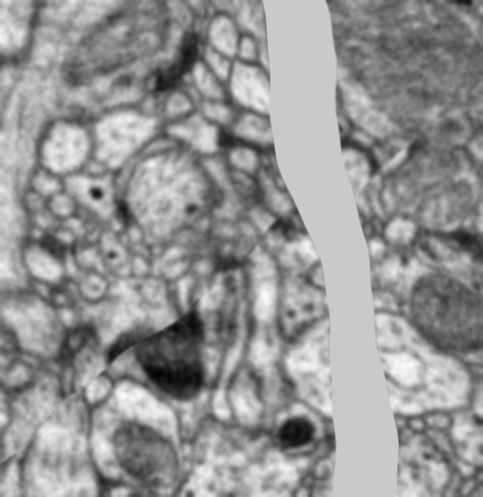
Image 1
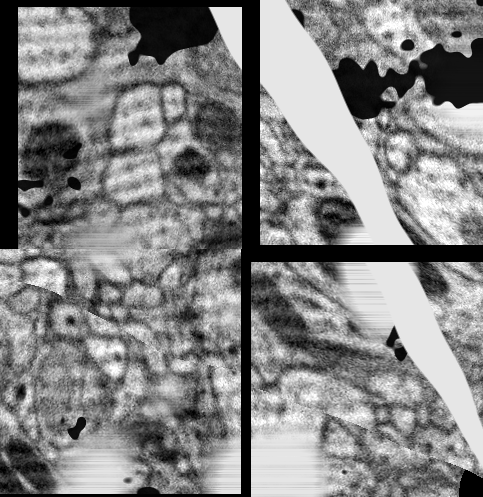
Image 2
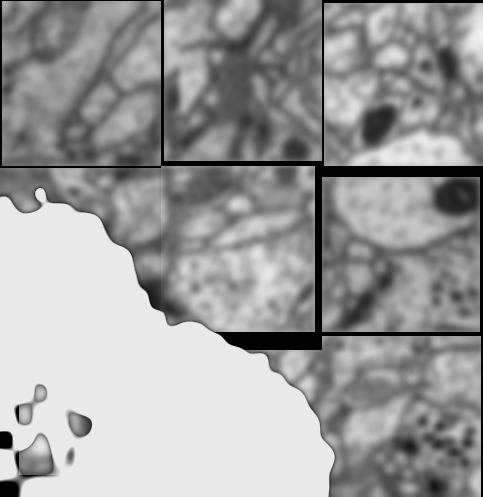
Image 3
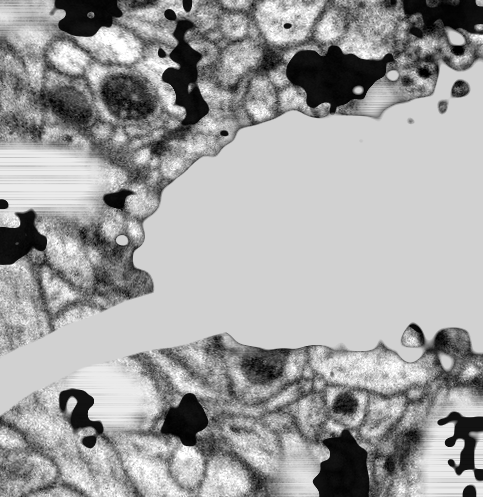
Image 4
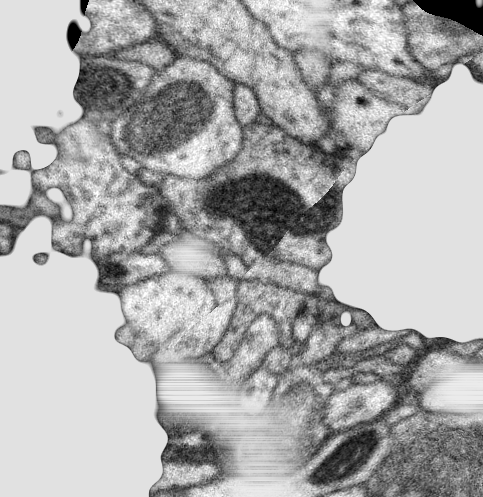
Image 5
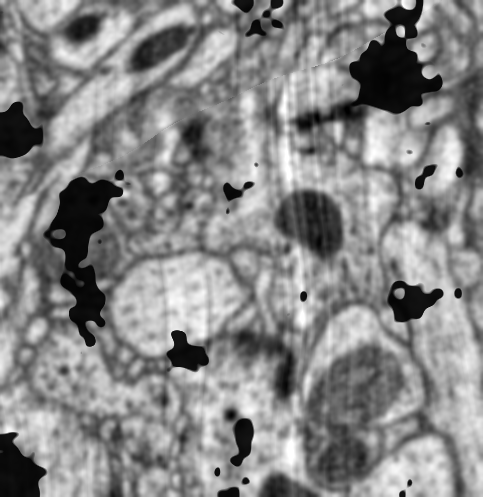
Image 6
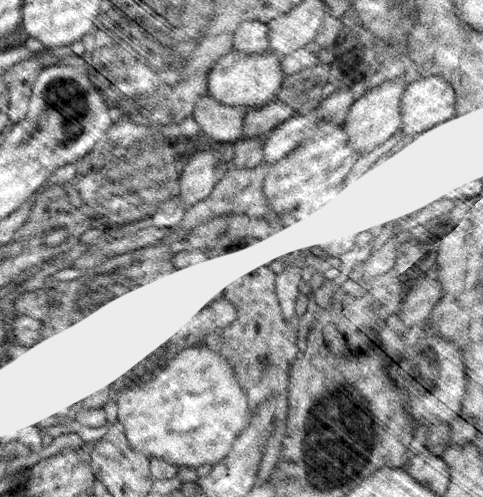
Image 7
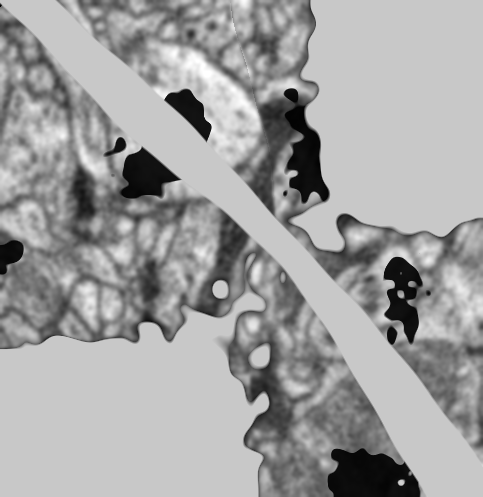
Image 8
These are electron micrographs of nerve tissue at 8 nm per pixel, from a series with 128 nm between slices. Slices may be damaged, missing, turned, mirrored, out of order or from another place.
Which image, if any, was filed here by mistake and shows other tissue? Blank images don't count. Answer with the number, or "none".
none

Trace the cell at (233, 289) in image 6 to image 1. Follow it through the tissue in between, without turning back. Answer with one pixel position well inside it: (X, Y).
(394, 363)

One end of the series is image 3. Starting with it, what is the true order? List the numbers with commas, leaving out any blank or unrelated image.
3, 4, 8, 2, 7, 1, 5, 6

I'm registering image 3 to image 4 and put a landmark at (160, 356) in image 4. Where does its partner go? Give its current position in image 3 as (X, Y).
(197, 139)

